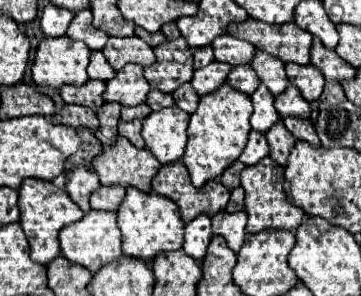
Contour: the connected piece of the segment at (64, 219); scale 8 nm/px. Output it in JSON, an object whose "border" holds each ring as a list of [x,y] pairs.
{"border":[[[37,178],[23,180],[19,188],[19,210],[21,210],[21,226],[29,240],[31,258],[39,264],[49,264],[51,258],[61,254],[59,240],[57,240],[59,230],[83,216],[83,210],[67,196],[65,190],[59,190],[53,182],[37,180]]]}

